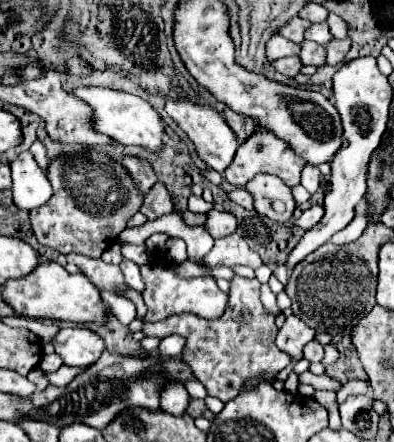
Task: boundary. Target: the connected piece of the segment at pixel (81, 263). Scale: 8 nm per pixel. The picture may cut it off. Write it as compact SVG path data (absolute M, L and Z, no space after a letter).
M69 254L67 256L69 262L77 264L79 270L97 286L115 292L115 284L123 284L123 274L119 270L119 266L113 264L105 264L103 260L95 260L95 258L87 258L81 254Z

